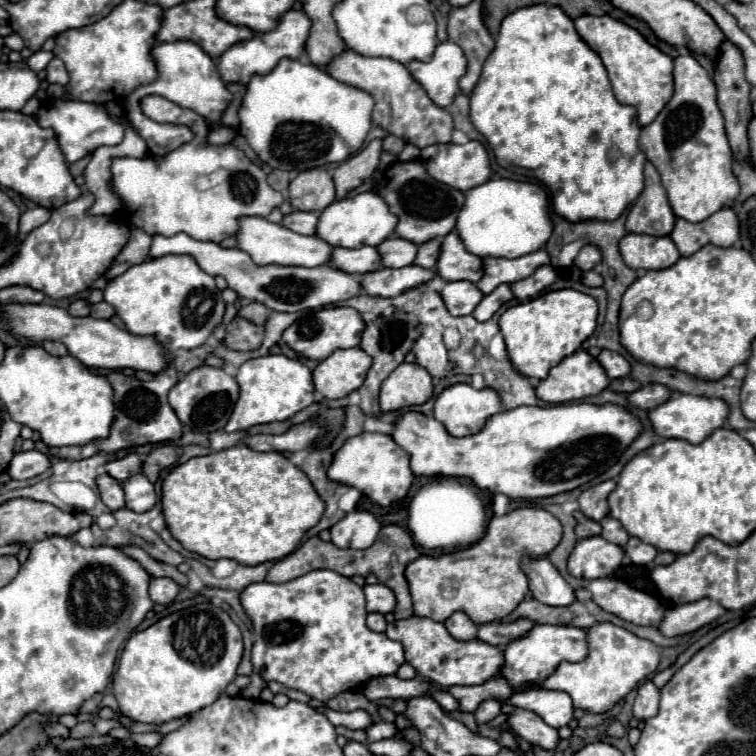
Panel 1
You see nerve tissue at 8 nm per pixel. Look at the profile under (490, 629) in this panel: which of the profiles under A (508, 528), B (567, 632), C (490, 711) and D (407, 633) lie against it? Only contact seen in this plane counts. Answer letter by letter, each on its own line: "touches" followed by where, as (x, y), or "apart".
A: touches (490, 622)
B: touches (519, 637)
C: apart
D: touches (489, 643)

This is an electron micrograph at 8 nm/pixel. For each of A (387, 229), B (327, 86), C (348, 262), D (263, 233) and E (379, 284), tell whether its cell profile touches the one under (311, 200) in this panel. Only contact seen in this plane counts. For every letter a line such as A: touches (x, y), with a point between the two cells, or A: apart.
A: touches (327, 205)
B: touches (311, 168)
C: apart
D: apart
E: apart

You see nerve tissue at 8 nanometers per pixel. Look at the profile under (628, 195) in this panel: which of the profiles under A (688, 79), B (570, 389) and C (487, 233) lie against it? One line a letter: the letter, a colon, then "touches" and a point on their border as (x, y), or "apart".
A: touches (639, 146)
B: apart
C: touches (546, 190)

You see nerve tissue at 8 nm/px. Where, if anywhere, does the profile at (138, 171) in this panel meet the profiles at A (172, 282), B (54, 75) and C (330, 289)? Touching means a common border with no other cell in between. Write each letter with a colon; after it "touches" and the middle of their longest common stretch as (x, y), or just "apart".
A: apart
B: apart
C: touches (186, 234)

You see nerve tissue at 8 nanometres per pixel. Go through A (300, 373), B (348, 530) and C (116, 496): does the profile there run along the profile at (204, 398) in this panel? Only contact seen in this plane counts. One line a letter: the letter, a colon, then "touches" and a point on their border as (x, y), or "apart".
A: touches (238, 394)
B: apart
C: apart

